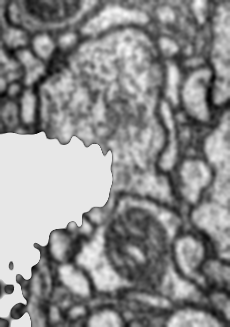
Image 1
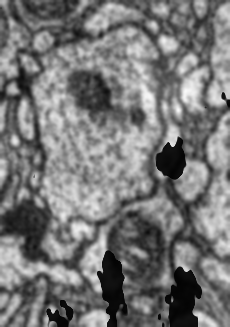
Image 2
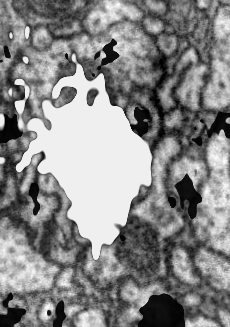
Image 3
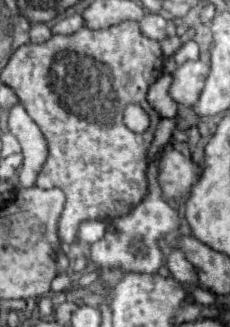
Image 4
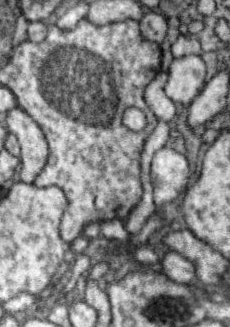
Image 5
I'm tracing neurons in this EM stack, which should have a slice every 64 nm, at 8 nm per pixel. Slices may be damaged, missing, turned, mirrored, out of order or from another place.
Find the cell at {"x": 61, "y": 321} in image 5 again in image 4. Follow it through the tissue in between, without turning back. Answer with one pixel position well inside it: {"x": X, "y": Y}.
{"x": 64, "y": 314}

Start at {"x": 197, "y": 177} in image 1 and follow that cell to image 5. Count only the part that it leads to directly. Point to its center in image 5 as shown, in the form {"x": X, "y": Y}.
{"x": 170, "y": 176}

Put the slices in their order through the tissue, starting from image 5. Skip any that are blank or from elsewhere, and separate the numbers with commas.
5, 4, 3, 2, 1

